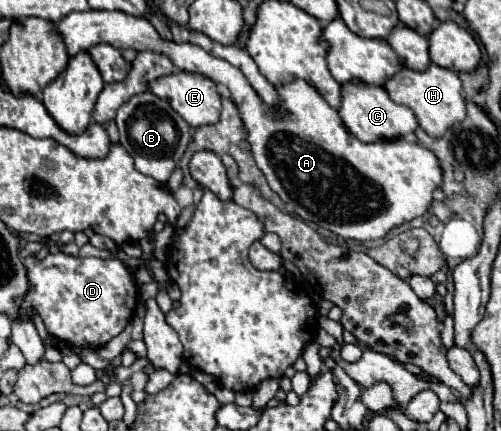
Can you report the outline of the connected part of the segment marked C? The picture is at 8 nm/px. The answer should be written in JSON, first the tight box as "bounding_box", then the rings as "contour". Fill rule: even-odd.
{"bounding_box":[339,80,417,142],"contour":[[[349,80],[341,86],[341,106],[339,116],[343,124],[349,128],[351,134],[355,134],[361,142],[375,142],[375,140],[393,140],[407,134],[413,134],[417,128],[415,114],[403,106],[395,104],[387,92],[381,86],[365,84],[361,80]]]}

